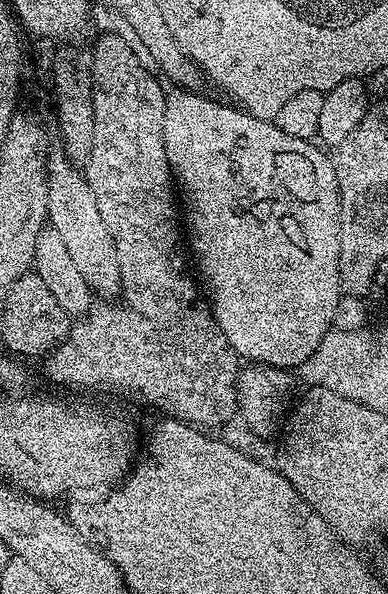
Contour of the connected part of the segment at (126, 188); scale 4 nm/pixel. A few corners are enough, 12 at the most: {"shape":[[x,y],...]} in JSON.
{"shape":[[120,34],[90,54],[84,164],[126,306],[45,355],[199,428],[240,359],[178,231],[168,94]]}

